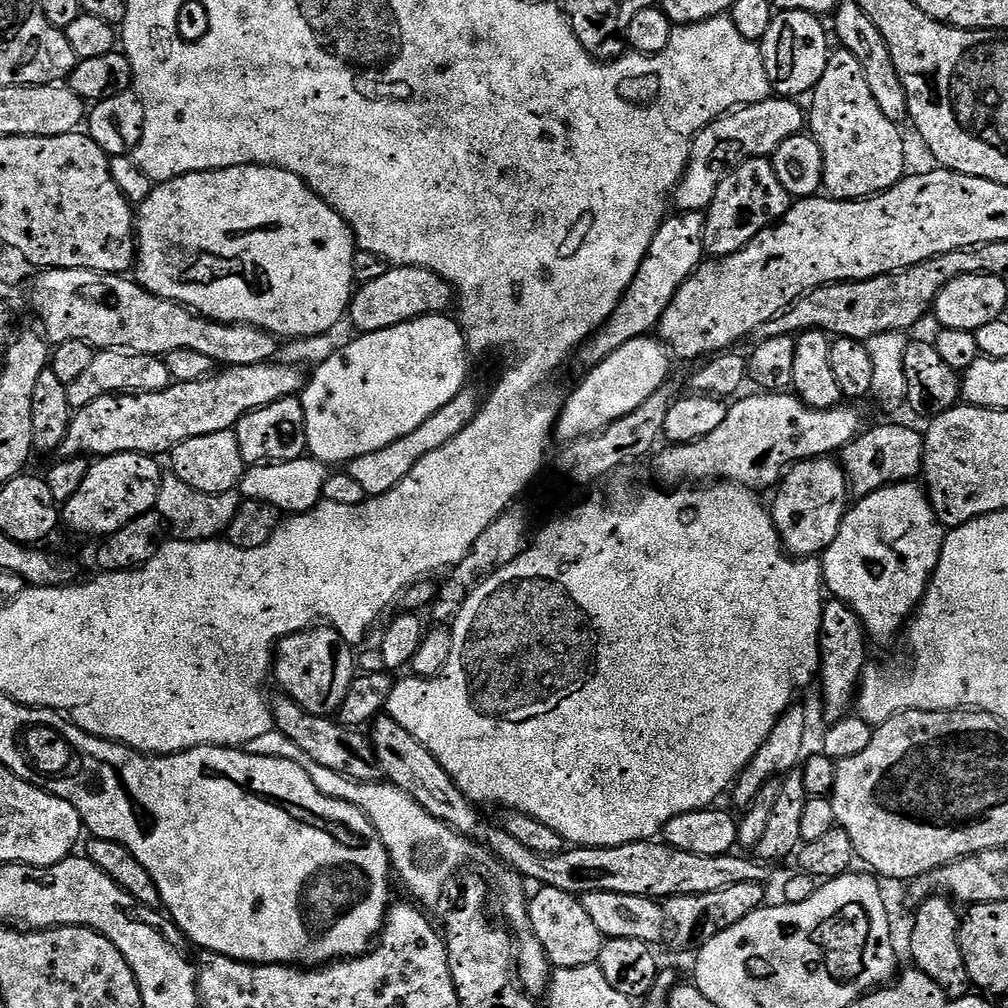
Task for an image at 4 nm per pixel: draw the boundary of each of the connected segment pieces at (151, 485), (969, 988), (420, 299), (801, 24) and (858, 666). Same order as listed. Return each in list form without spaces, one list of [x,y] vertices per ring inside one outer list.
[[[123,452],[113,456],[101,456],[89,467],[78,494],[63,505],[62,520],[84,536],[103,538],[122,530],[134,518],[153,511],[160,496],[162,477],[155,455],[147,452]]]
[[[934,894],[928,899],[923,901],[925,904],[917,912],[916,925],[912,928],[912,960],[916,963],[913,965],[925,972],[947,996],[967,996],[973,991],[974,985],[970,970],[966,970],[966,958],[960,945],[961,909],[944,894]]]
[[[392,266],[382,278],[361,283],[352,293],[347,319],[357,333],[377,332],[390,326],[405,324],[423,316],[435,316],[449,311],[448,303],[454,300],[454,289],[448,281],[425,268]]]
[[[780,12],[773,19],[764,35],[762,51],[768,63],[768,79],[771,87],[776,88],[781,97],[800,98],[800,95],[811,93],[828,65],[830,32],[824,29],[825,21],[808,12]]]
[[[829,599],[824,605],[820,627],[822,675],[818,680],[818,685],[824,691],[824,712],[829,716],[829,721],[843,720],[853,711],[864,673],[870,664],[868,644],[870,645],[870,637],[856,611],[845,600]]]

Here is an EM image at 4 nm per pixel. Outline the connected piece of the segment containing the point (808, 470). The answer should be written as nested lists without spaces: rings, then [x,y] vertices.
[[[835,459],[799,460],[789,468],[775,489],[770,511],[780,541],[793,558],[816,558],[838,538],[845,514],[850,507],[848,474]]]

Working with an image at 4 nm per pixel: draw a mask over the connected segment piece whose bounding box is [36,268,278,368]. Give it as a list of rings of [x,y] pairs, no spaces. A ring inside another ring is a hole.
[[[54,268],[41,276],[44,277],[36,284],[36,308],[41,318],[48,323],[46,336],[53,345],[67,340],[87,340],[97,350],[118,348],[161,358],[166,358],[174,350],[198,350],[198,354],[206,354],[213,365],[229,368],[267,364],[277,359],[278,340],[272,333],[263,332],[261,328],[249,324],[223,324],[217,320],[207,320],[185,304],[155,296],[127,275],[91,272],[81,268]]]

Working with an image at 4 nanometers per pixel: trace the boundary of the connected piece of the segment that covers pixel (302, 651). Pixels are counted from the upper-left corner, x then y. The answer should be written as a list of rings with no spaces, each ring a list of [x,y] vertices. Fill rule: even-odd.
[[[313,626],[302,632],[295,632],[286,636],[274,649],[274,680],[281,684],[283,695],[298,702],[310,714],[331,717],[339,713],[342,702],[350,690],[353,680],[358,675],[356,656],[353,645],[346,642],[346,638],[331,626]]]

